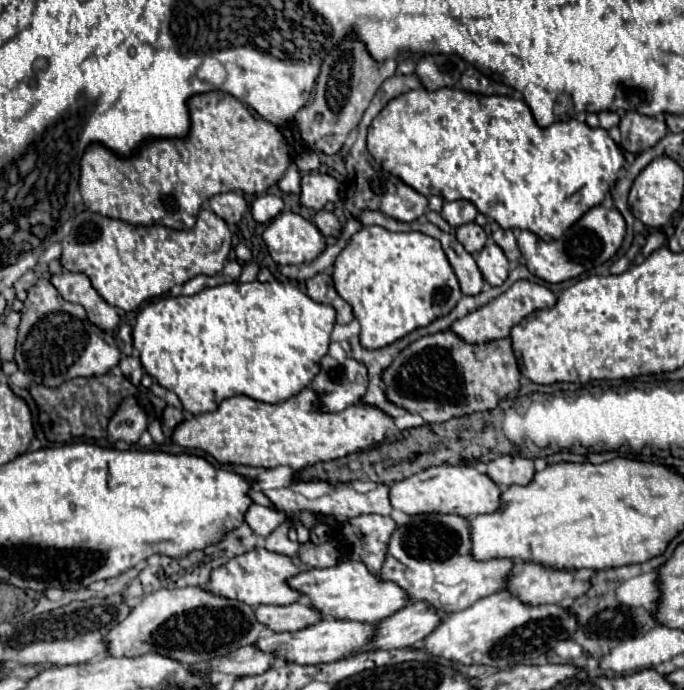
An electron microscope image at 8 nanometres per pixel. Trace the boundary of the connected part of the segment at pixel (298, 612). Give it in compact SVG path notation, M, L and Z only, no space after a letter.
M296 601L290 605L282 605L282 607L260 605L254 611L258 613L258 621L262 621L264 625L268 625L270 629L278 633L306 629L324 619L324 615L306 601Z

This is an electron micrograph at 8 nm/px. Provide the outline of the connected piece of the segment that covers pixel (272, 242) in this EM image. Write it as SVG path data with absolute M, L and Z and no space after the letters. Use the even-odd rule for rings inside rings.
M298 213L274 217L264 231L264 241L276 265L312 263L326 249L326 237L320 229ZM290 219L294 219L292 225Z

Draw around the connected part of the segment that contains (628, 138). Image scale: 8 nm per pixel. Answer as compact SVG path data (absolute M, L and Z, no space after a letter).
M628 111L620 119L620 133L620 145L624 151L642 153L648 147L654 147L668 133L668 127L656 117L646 117L636 111Z

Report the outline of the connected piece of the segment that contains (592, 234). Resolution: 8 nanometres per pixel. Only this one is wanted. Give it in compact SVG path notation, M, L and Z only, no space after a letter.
M602 205L590 209L582 215L558 241L542 241L530 231L518 233L518 247L524 255L524 263L530 273L540 277L546 283L562 283L566 279L574 279L602 263L606 263L622 245L626 233L626 223L616 209L604 209Z

